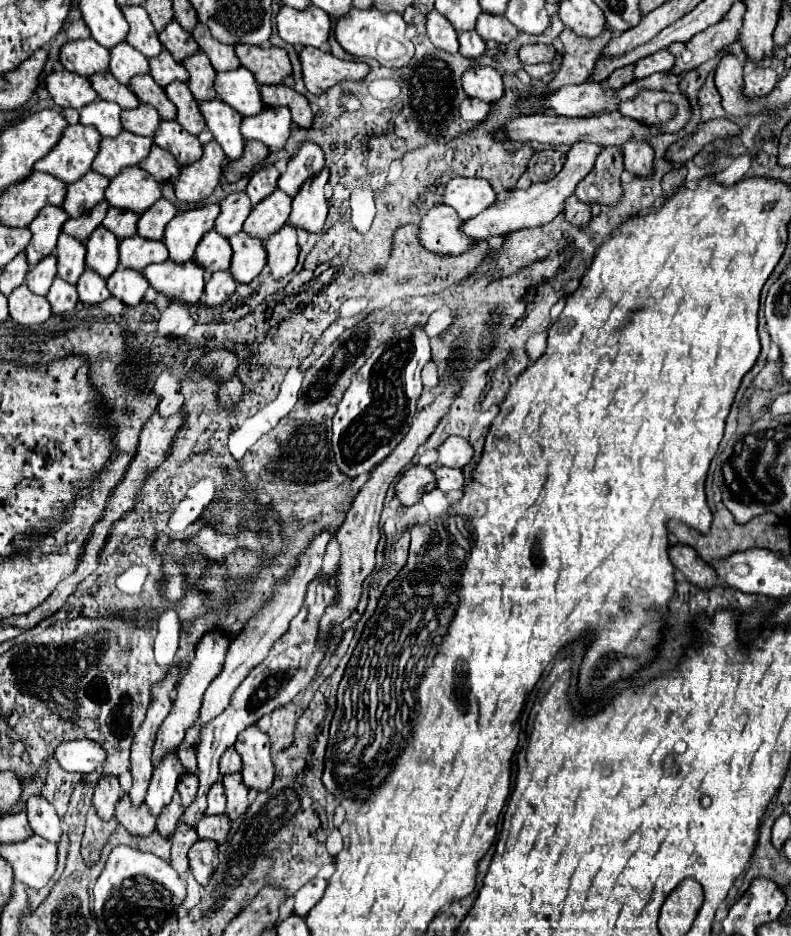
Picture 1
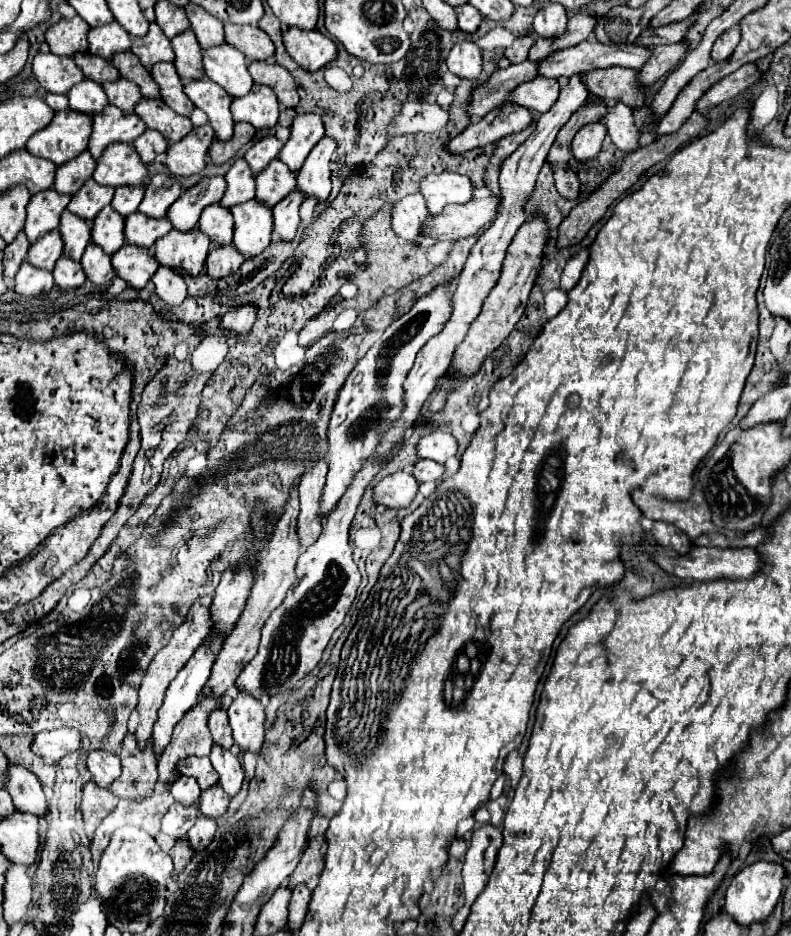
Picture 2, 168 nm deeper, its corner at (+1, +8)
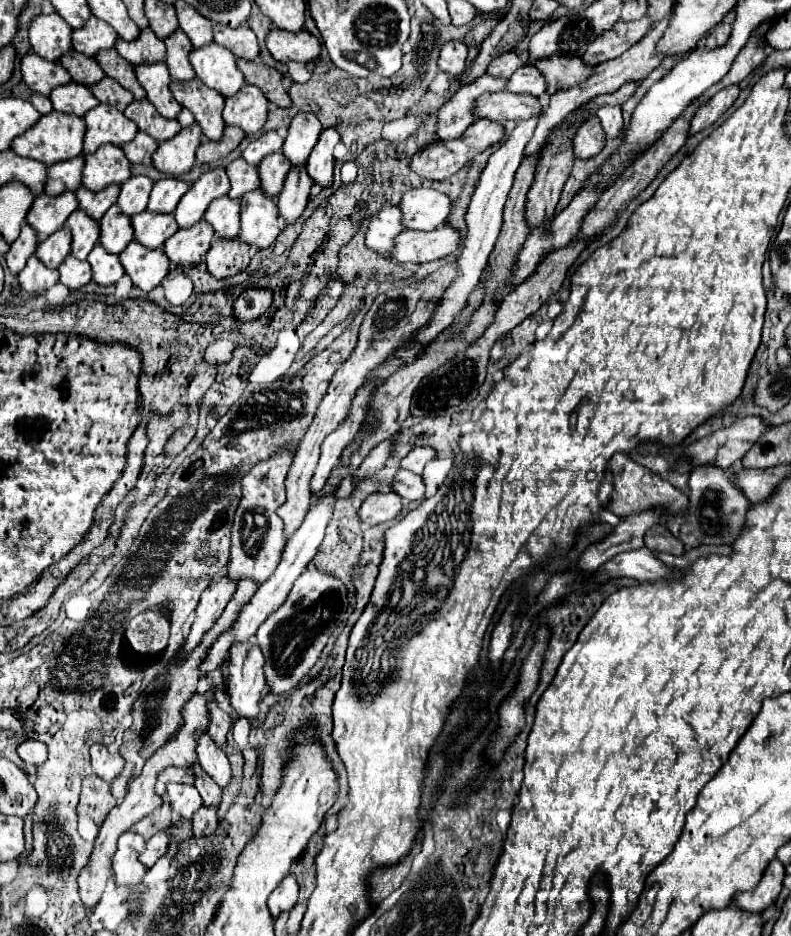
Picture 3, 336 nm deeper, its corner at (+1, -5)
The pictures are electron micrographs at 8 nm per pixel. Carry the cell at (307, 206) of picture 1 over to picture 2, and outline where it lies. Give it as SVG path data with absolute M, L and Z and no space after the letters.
M328 136L316 144L316 148L308 154L304 166L298 170L296 186L302 194L314 196L318 202L326 202L330 196L330 162L336 150L336 142Z

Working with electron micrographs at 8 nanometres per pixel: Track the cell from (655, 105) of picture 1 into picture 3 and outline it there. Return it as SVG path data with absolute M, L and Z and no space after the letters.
M550 55L546 59L540 59L532 63L544 77L548 85L548 95L560 91L560 89L570 89L572 85L578 85L584 81L584 77L592 75L592 65L584 65L580 57L560 57L560 55Z

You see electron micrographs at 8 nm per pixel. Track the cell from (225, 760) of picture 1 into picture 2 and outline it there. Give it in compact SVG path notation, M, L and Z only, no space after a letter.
M218 708L216 712L212 712L210 720L208 720L208 728L210 728L210 734L214 738L214 742L226 750L232 748L234 740L232 740L232 730L228 728L228 714L226 710Z

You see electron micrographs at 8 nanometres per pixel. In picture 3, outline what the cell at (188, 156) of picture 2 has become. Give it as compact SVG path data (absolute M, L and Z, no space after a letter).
M194 123L186 129L180 129L176 137L158 143L152 155L152 163L164 175L170 175L170 177L184 175L192 169L194 155L200 143L202 143L202 129L200 125Z

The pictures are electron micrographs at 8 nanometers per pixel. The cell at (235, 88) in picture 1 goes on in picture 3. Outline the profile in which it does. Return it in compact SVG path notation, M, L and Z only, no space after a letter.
M214 41L200 49L194 47L188 55L188 61L196 71L196 77L224 97L230 97L244 85L244 75L236 67L236 57Z

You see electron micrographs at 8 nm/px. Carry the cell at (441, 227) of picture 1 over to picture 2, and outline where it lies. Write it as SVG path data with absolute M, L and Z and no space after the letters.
M410 194L392 208L392 228L406 242L420 242L424 238L424 222L432 214L426 208L422 194Z

